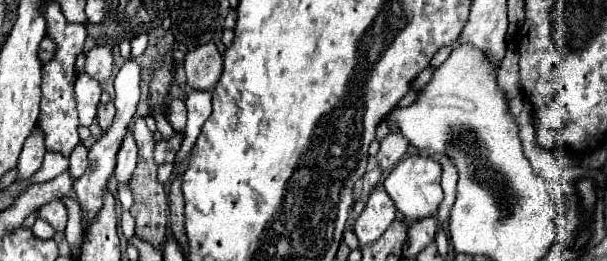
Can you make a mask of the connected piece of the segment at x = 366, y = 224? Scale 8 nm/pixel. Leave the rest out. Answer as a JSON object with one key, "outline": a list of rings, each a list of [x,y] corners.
{"outline":[[[373,188],[363,212],[357,216],[353,232],[359,238],[359,244],[375,242],[395,220],[397,210],[393,212],[393,200],[383,188]]]}

